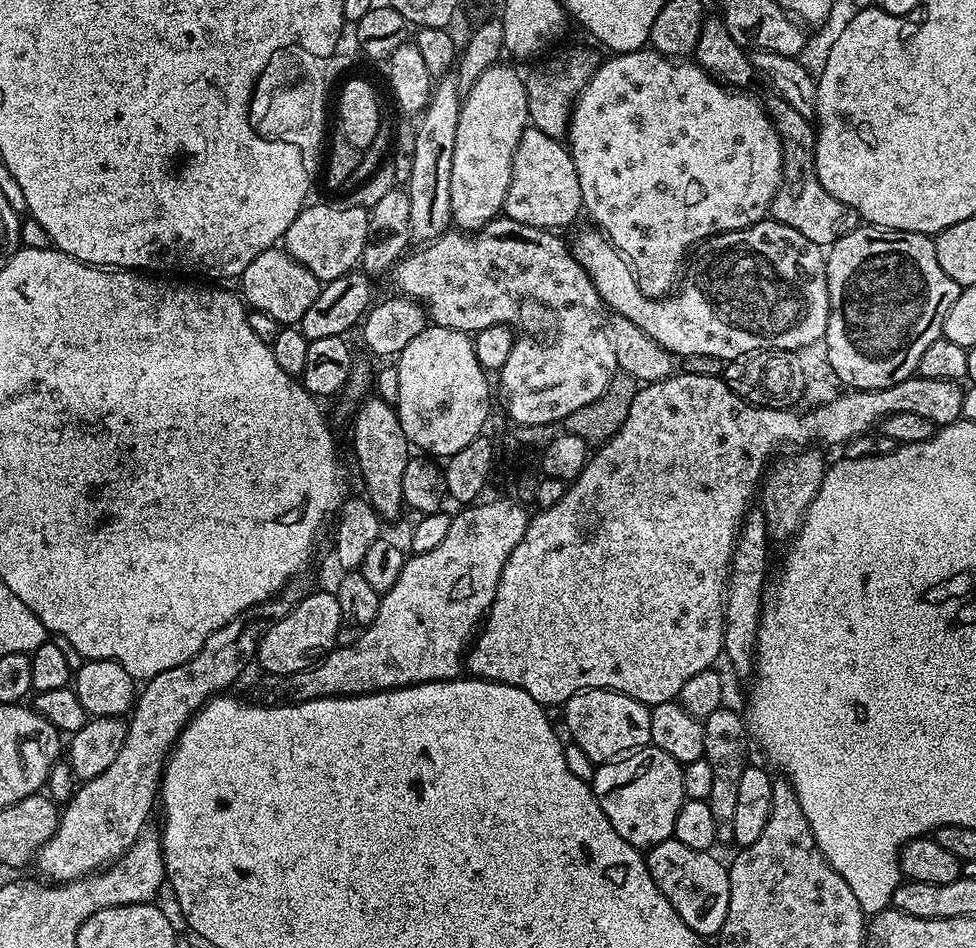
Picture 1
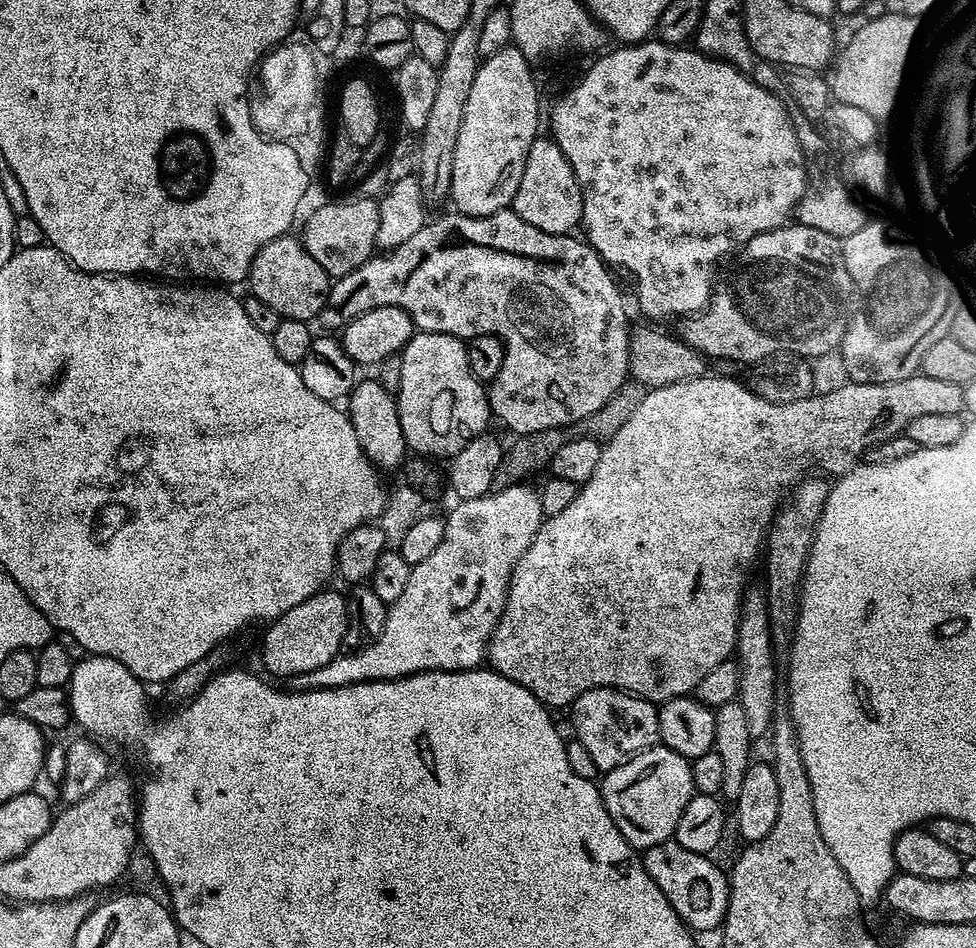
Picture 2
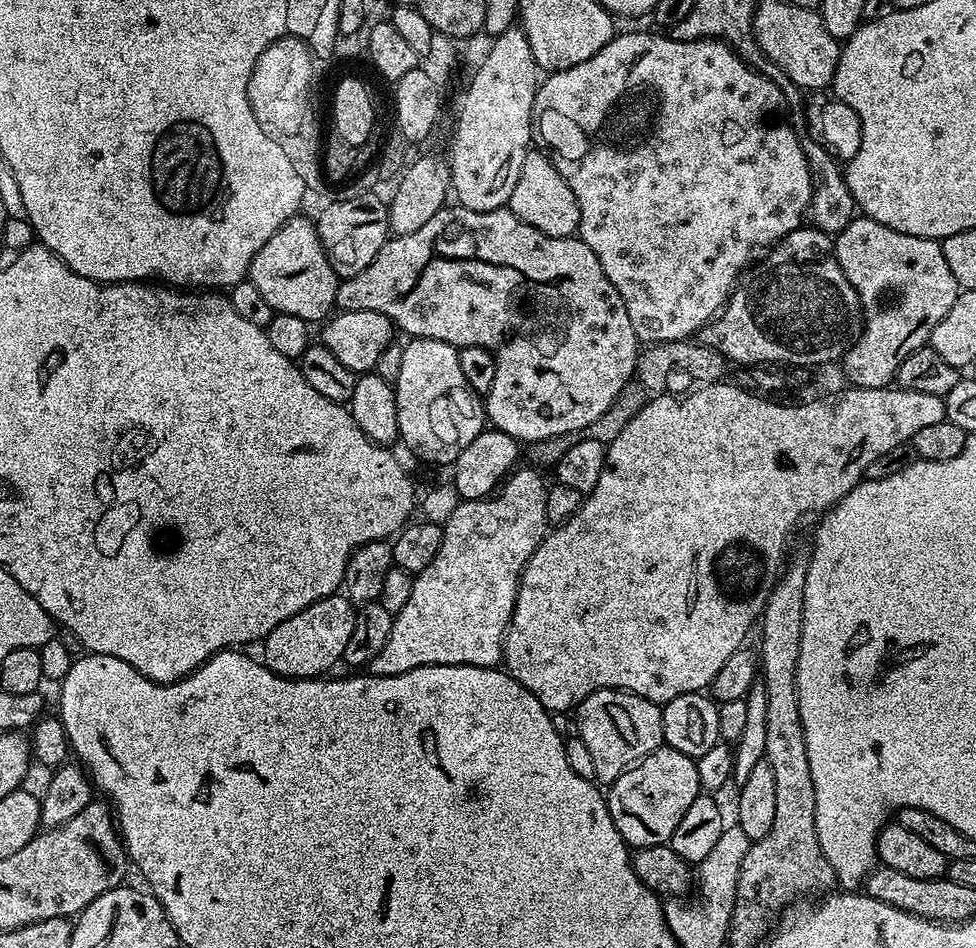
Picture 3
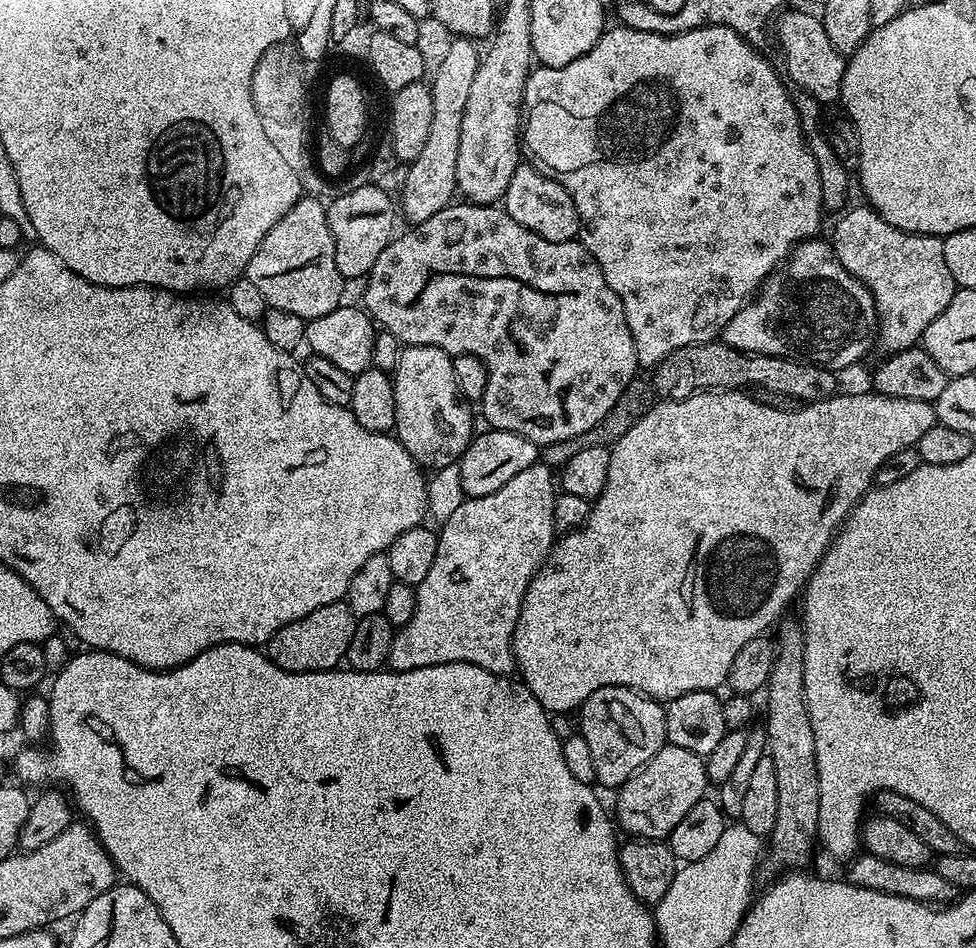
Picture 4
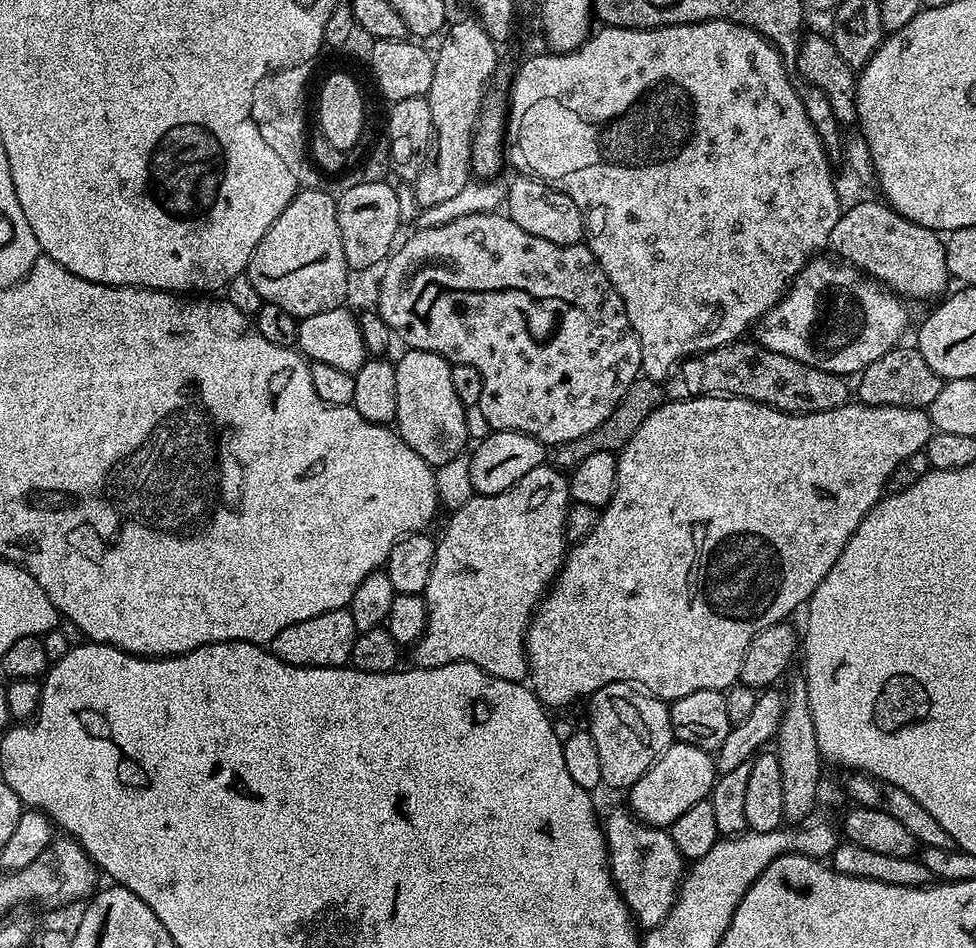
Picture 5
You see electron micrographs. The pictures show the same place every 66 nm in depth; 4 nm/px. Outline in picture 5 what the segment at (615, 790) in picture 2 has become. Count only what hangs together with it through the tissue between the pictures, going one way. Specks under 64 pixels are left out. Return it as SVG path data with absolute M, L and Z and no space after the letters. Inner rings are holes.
M673 742L652 763L650 770L646 770L646 774L642 774L642 778L638 778L638 782L627 789L627 807L640 823L652 828L667 829L685 810L690 810L694 802L711 797L717 775L713 753L698 746Z

